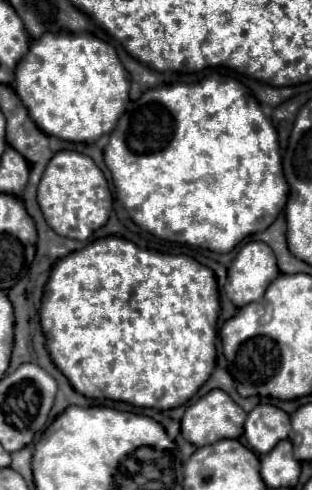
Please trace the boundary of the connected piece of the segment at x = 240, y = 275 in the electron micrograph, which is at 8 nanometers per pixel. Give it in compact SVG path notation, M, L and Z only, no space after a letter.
M263 242L245 244L229 266L225 294L237 306L261 300L265 288L279 276L273 250Z

